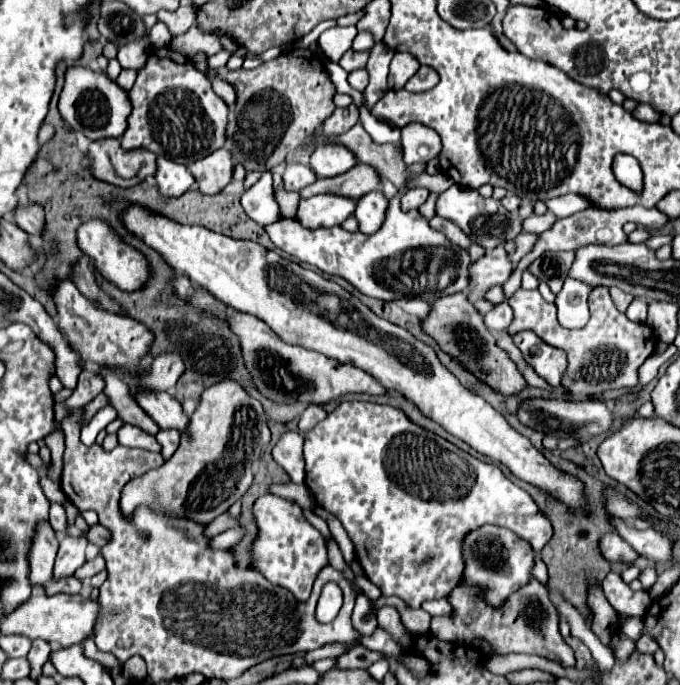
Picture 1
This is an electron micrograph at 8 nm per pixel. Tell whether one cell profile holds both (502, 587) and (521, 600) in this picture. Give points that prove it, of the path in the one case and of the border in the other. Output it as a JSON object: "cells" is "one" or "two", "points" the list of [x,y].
{"cells":"two","points":[[499,609],[503,609],[509,596],[513,592],[519,591],[523,586],[526,586],[528,581]]}

